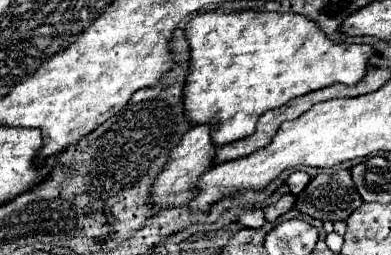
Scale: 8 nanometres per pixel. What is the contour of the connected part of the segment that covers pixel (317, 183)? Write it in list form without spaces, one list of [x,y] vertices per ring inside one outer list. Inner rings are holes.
[[[340,170],[336,174],[318,174],[296,198],[296,208],[302,214],[322,222],[346,220],[360,204],[362,198],[348,170]]]

